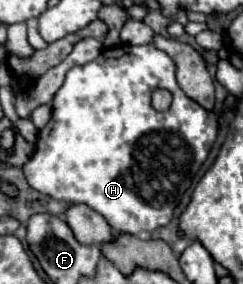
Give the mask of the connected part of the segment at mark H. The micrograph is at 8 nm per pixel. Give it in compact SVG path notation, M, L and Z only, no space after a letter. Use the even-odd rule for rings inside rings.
M147 43L147 45L119 45L119 47L113 47L113 49L105 49L97 59L85 63L85 65L77 65L73 67L67 77L65 77L65 83L59 87L59 91L55 93L53 101L51 101L51 121L47 125L47 133L45 135L37 135L37 143L35 143L35 153L31 155L31 159L23 165L23 173L25 173L25 179L27 183L37 189L39 193L51 197L51 199L57 199L57 201L63 201L67 205L75 205L75 203L85 203L89 205L93 211L97 211L99 215L105 217L105 221L113 227L113 231L123 231L123 233L151 233L155 231L157 227L163 227L171 221L173 217L173 209L177 207L177 203L181 201L183 193L189 189L191 185L191 177L199 171L199 167L203 165L203 161L207 159L209 155L209 149L213 145L217 137L217 115L213 111L207 111L203 109L199 103L195 103L193 99L189 99L177 85L177 79L175 79L175 63L173 59L157 49L155 45ZM155 89L169 89L173 93L173 103L167 111L159 113L151 107L151 93Z

